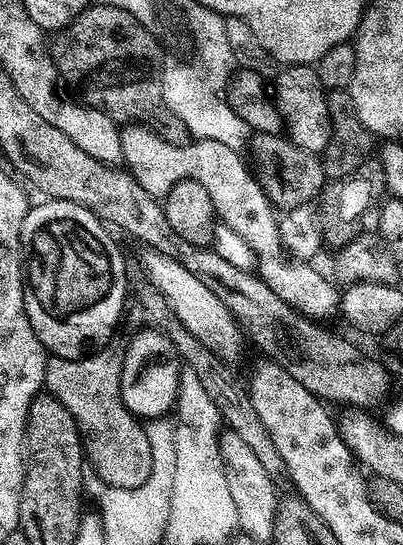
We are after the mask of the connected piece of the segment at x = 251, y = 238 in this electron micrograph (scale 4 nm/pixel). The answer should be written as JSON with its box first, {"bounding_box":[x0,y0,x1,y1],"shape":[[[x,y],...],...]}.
{"bounding_box":[120,124,341,320],"shape":[[[143,124],[124,125],[120,133],[120,144],[123,153],[122,165],[137,180],[137,184],[141,184],[141,188],[145,188],[145,192],[149,192],[157,199],[166,199],[173,184],[177,184],[181,180],[197,180],[197,184],[201,184],[201,188],[205,188],[205,192],[209,192],[209,200],[213,200],[216,219],[226,229],[237,232],[237,236],[241,236],[241,240],[245,240],[245,244],[255,257],[254,269],[257,271],[259,279],[267,284],[277,296],[281,296],[281,300],[285,304],[299,311],[302,317],[312,320],[325,320],[321,318],[331,318],[334,314],[336,317],[340,313],[339,299],[341,294],[336,283],[328,275],[327,279],[321,271],[314,270],[314,265],[294,261],[285,253],[279,235],[277,211],[265,196],[254,173],[249,169],[244,155],[242,158],[236,147],[226,146],[213,140],[191,140],[186,144],[167,143],[154,129]]]}

